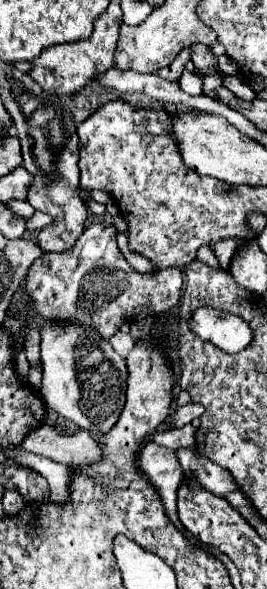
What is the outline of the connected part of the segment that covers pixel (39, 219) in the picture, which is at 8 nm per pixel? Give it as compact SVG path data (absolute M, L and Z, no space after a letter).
M35 211L33 217L25 219L25 223L27 223L27 231L35 231L35 229L43 229L43 227L47 227L47 225L51 223L51 217L45 215L45 213L41 213L41 211Z

